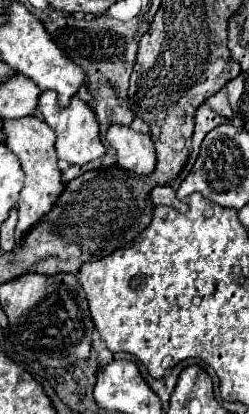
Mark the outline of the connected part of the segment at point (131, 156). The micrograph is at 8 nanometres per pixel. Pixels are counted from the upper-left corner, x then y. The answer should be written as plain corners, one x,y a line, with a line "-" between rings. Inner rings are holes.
111,126
107,142
117,150
119,166
135,174
151,174
155,170
155,146
151,136
137,134
129,126

